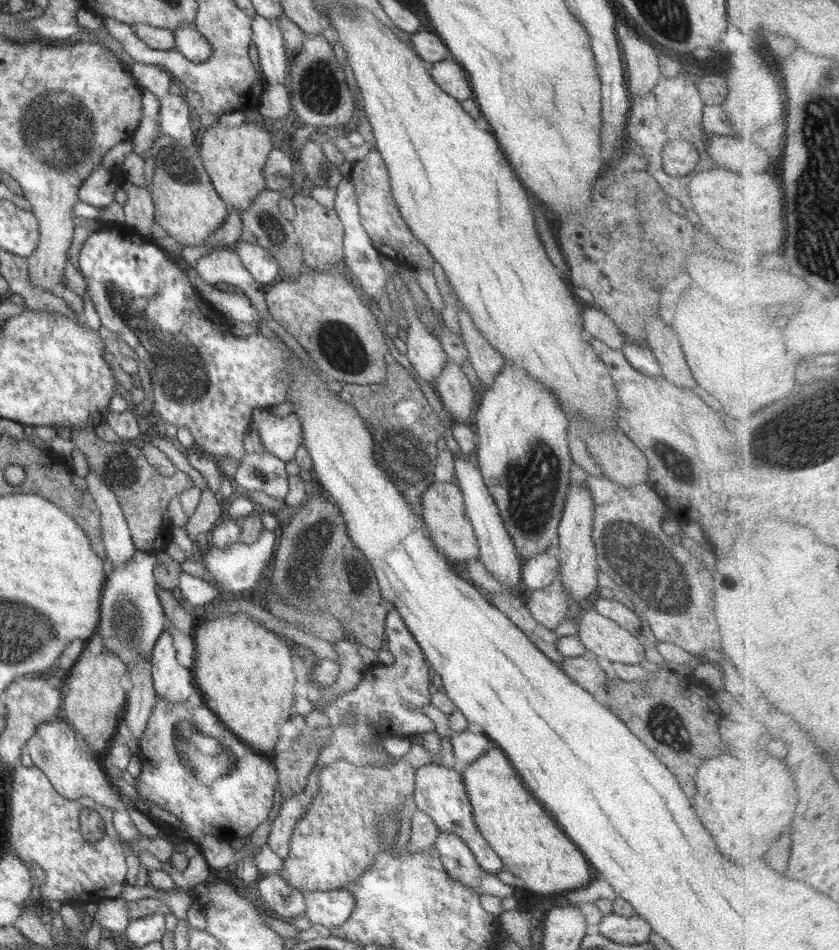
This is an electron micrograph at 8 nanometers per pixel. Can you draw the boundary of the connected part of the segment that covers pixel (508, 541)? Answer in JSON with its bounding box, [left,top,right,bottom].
[454,454,523,596]

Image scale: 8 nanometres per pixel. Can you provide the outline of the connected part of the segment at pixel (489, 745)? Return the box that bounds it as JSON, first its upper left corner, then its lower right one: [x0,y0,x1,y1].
[450,730,496,764]

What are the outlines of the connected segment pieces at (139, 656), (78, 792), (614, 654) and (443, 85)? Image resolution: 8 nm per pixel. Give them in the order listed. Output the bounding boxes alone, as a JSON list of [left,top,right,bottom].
[[96,551,167,670],[26,720,128,812],[577,607,645,665],[430,58,474,102]]

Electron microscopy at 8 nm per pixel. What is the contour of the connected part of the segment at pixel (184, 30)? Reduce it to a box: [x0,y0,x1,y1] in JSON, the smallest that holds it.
[172,24,212,64]

